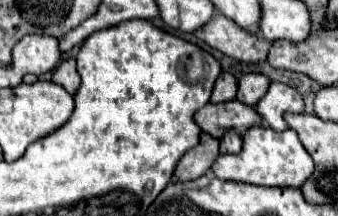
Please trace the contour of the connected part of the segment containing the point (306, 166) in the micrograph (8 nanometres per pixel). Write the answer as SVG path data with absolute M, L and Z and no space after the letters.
M254 126L244 136L244 146L238 156L218 156L212 164L214 174L220 180L234 180L234 182L246 182L256 186L294 186L300 188L306 178L314 172L314 162L310 154L306 154L306 148L302 146L298 134L294 130L274 132L268 126Z

